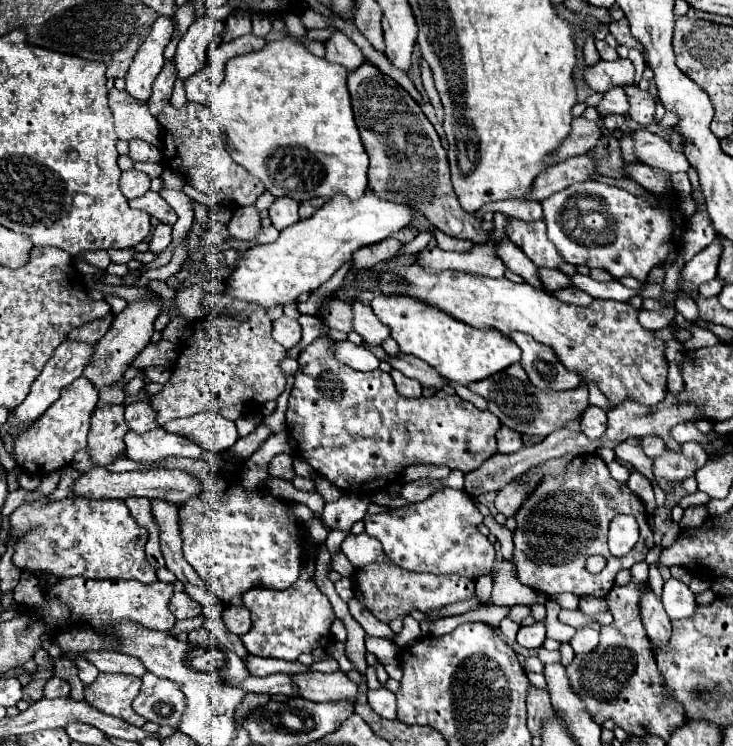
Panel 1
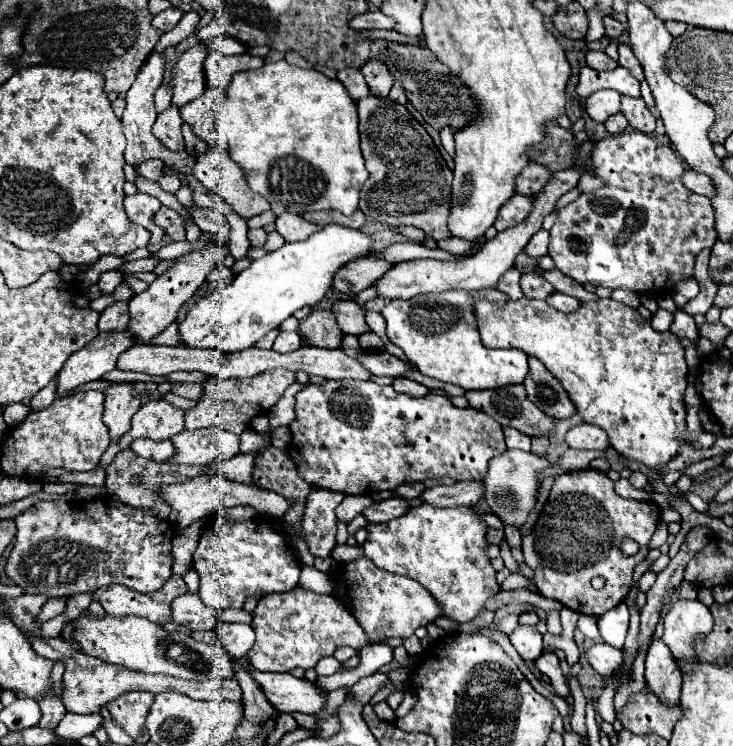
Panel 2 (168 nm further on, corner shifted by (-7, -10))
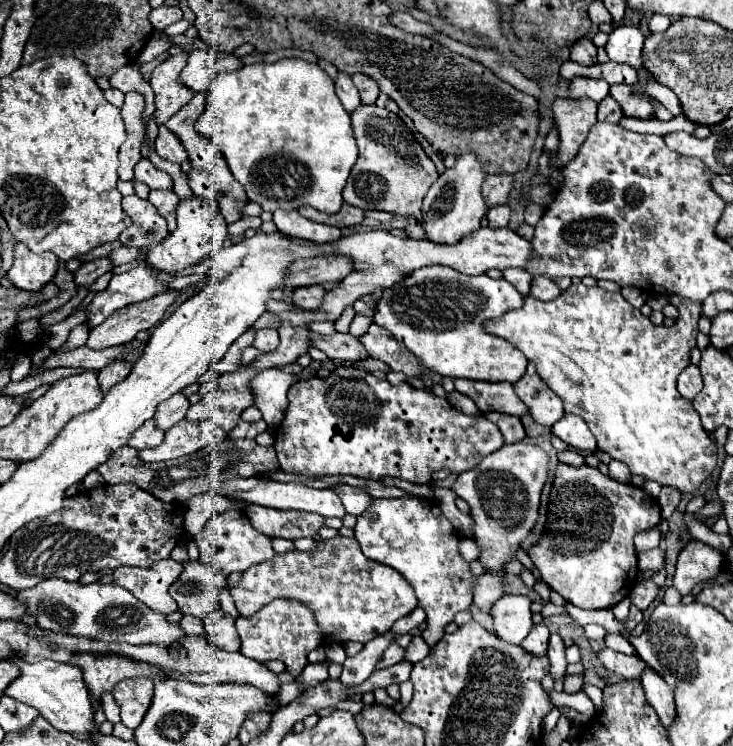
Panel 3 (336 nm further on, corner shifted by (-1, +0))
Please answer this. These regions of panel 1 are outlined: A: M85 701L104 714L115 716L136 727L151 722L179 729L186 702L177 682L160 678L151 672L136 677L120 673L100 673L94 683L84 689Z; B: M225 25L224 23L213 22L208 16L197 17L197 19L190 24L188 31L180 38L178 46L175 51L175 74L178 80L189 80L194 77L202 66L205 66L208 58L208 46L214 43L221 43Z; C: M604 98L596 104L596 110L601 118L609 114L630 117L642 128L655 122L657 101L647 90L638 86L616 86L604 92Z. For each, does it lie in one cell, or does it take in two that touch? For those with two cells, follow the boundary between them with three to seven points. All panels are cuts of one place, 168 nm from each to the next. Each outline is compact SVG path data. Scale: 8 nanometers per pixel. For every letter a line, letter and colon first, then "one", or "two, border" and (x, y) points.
A: two, border (141, 677), (139, 690), (132, 699), (131, 705), (138, 714), (147, 720)
B: one
C: two, border (623, 87), (626, 101), (629, 104), (627, 116)

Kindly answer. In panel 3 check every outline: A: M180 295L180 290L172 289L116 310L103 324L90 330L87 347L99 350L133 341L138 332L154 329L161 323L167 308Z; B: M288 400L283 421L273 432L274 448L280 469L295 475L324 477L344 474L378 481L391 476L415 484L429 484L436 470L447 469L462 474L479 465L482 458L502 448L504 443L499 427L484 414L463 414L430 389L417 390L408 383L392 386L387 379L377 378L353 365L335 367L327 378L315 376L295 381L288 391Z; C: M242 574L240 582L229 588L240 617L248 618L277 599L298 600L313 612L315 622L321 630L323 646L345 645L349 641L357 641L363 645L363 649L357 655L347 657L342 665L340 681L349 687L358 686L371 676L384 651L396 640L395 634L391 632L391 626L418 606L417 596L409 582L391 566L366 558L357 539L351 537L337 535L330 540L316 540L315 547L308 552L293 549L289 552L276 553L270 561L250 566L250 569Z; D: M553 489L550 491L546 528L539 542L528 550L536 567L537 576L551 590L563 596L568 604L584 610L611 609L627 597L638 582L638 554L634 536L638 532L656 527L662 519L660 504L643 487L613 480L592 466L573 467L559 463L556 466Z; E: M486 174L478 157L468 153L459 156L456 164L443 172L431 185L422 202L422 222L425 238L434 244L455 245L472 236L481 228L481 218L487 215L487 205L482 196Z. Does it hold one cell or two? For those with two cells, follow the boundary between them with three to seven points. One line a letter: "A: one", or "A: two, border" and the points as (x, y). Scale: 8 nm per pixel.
A: one
B: one
C: two, border (390, 630), (388, 629), (378, 634), (363, 645)
D: one
E: one

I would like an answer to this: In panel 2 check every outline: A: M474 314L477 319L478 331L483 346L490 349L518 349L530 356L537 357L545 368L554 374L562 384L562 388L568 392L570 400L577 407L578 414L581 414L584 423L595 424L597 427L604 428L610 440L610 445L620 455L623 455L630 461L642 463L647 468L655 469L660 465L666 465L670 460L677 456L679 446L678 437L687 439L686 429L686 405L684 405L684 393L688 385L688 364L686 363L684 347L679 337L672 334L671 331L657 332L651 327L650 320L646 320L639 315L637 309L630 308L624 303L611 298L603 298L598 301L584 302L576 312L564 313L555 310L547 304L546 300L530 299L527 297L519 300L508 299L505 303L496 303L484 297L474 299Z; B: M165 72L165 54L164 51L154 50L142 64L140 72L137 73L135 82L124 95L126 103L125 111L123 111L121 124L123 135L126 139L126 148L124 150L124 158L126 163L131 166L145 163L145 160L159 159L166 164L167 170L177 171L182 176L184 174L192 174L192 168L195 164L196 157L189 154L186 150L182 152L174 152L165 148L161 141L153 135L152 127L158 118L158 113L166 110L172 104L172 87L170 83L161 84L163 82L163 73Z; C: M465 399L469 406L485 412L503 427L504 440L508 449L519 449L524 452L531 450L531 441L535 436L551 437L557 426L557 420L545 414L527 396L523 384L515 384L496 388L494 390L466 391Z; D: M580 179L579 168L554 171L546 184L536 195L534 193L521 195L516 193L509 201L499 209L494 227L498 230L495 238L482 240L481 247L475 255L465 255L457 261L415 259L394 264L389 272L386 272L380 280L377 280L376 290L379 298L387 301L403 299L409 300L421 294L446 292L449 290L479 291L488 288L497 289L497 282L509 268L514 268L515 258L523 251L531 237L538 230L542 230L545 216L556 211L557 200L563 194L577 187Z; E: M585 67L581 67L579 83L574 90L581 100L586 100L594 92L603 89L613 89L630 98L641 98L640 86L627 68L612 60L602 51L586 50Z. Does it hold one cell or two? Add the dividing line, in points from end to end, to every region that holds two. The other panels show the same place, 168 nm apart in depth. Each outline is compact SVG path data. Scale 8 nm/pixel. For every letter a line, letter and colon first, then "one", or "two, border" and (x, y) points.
A: one
B: two, border (161, 84), (153, 94), (155, 109), (158, 112)
C: two, border (503, 427), (515, 428), (531, 438)
D: two, border (535, 195), (534, 203), (527, 215), (518, 224), (506, 227), (498, 232)
E: two, border (620, 65), (612, 69), (595, 69), (588, 65), (586, 66)

